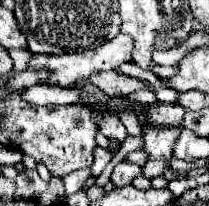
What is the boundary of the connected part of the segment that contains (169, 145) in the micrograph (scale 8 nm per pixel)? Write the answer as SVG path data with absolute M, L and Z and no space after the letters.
M141 127L145 139L145 151L149 153L149 161L143 165L143 175L153 179L163 175L165 163L173 157L173 143L177 143L177 135L181 135L181 127Z

